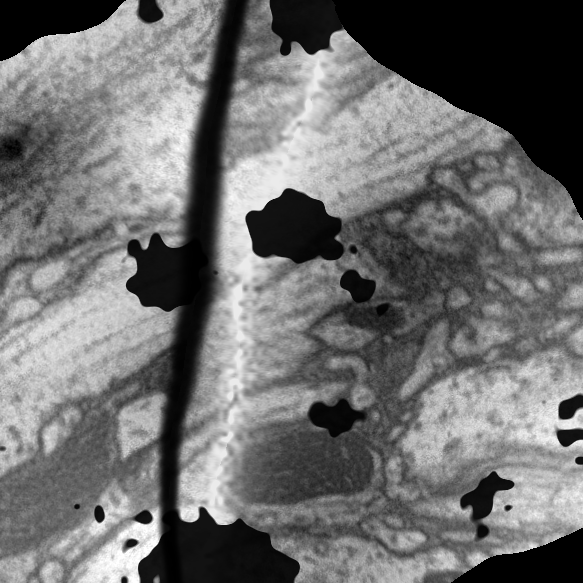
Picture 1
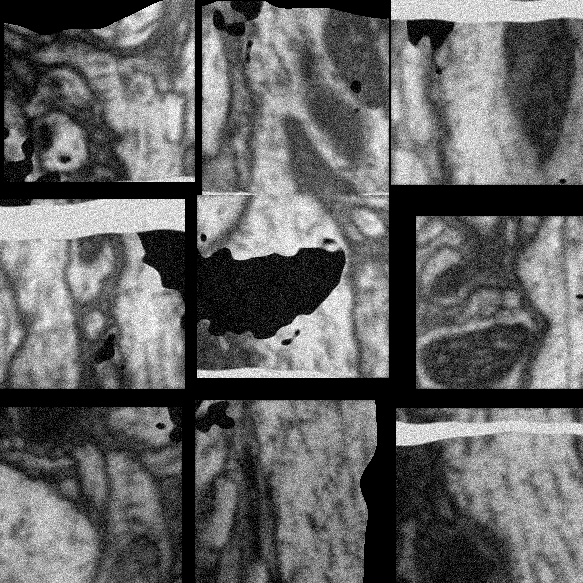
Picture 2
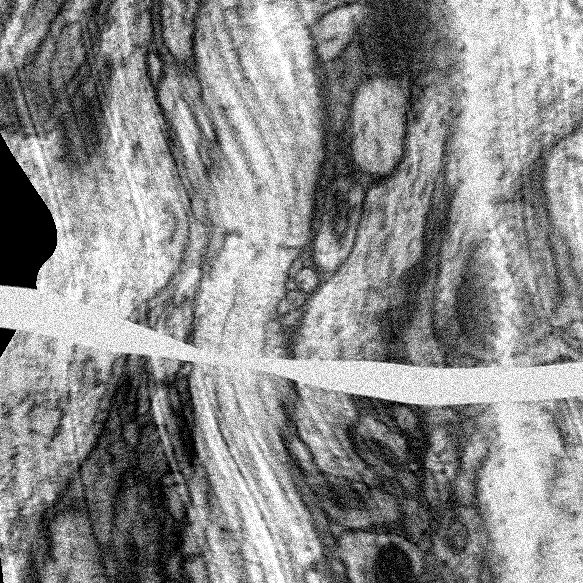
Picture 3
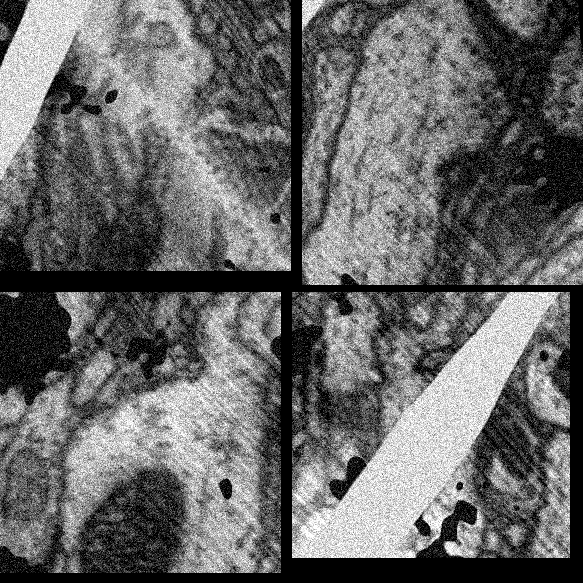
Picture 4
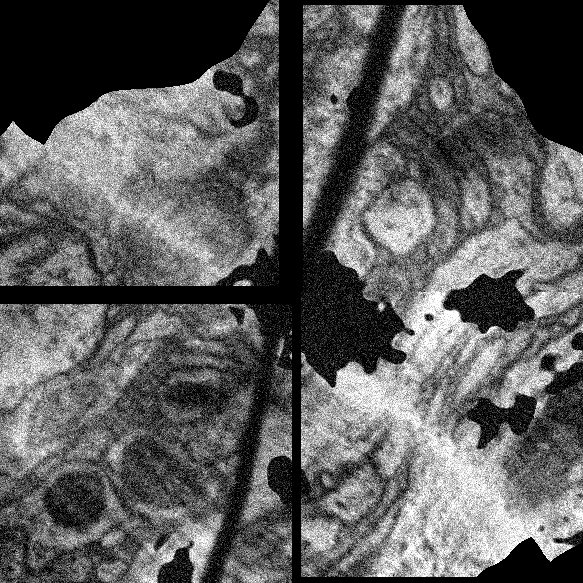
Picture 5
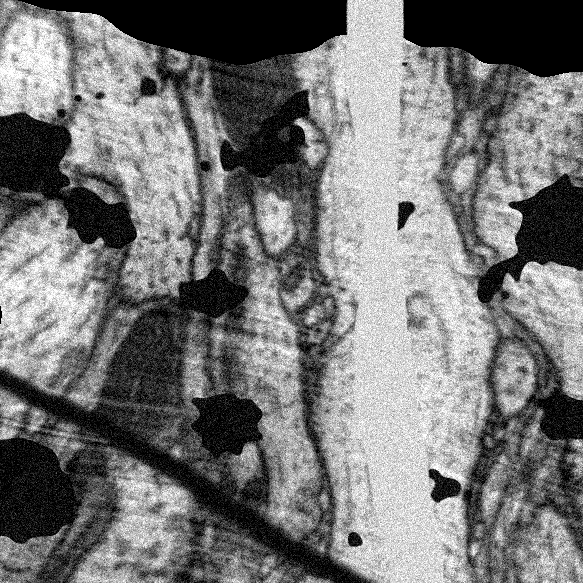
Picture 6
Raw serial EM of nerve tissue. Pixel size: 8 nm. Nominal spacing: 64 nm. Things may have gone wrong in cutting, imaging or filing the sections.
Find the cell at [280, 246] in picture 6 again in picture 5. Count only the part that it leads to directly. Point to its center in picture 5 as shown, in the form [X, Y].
[404, 215]

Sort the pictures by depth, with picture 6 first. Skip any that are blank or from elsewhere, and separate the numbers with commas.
6, 1, 3, 5, 2, 4

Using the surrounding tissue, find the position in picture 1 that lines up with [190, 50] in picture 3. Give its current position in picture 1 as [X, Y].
[7, 324]

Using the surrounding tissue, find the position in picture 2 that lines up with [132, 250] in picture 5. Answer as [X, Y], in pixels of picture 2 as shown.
[43, 440]

